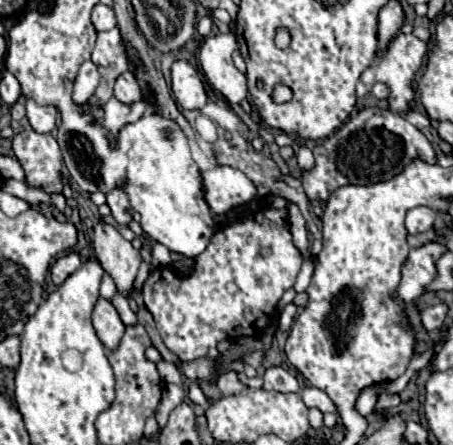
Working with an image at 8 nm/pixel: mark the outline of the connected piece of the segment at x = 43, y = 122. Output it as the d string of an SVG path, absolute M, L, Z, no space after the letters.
M27 97L25 107L27 107L27 119L37 133L49 133L55 129L57 109L53 105L39 105L31 97Z

